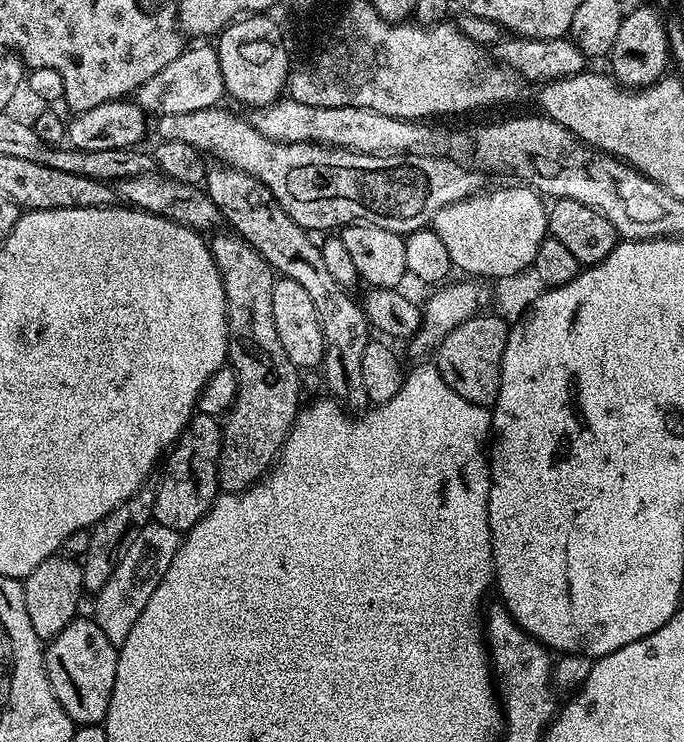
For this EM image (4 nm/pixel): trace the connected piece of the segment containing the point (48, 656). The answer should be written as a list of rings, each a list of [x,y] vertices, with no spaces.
[[[84,614],[77,615],[54,639],[47,641],[44,648],[44,665],[50,678],[50,686],[73,725],[103,725],[106,710],[110,706],[110,694],[114,690],[114,674],[118,670],[118,648],[110,642],[110,638],[106,638],[106,634],[102,634],[95,619],[88,617],[87,620]]]

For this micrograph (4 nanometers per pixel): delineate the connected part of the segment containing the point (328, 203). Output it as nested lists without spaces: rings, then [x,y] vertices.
[[[225,106],[193,110],[191,114],[166,114],[154,120],[154,132],[160,140],[186,142],[199,152],[212,156],[213,161],[229,168],[258,178],[274,194],[274,198],[290,214],[298,226],[307,228],[309,233],[327,233],[339,230],[345,224],[373,224],[382,226],[382,230],[407,234],[427,228],[432,223],[434,214],[442,206],[450,206],[458,200],[465,200],[477,191],[475,171],[467,172],[459,159],[449,158],[444,154],[425,154],[423,152],[406,152],[403,154],[373,154],[370,152],[352,152],[349,148],[334,148],[327,144],[287,144],[271,140],[261,134],[247,120],[235,116]]]

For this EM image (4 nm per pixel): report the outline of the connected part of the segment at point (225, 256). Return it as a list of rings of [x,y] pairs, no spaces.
[[[235,234],[228,236],[213,235],[210,240],[212,257],[222,274],[222,282],[226,290],[226,306],[228,307],[228,355],[230,367],[238,378],[238,394],[232,408],[222,420],[224,433],[220,447],[220,461],[218,462],[219,491],[244,492],[247,488],[257,484],[260,477],[271,469],[276,458],[284,446],[284,439],[296,421],[296,413],[302,407],[300,400],[301,369],[286,358],[286,350],[282,350],[282,342],[278,342],[278,329],[274,327],[274,286],[277,277],[271,266],[246,242]]]

